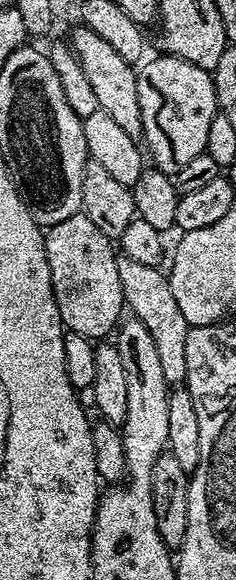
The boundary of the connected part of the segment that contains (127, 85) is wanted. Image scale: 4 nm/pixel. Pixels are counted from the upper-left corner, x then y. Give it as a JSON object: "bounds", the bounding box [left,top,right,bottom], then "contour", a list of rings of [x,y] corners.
{"bounds":[70,23,143,139],"contour":[[[83,23],[77,24],[77,29],[70,36],[72,50],[76,52],[76,58],[82,63],[82,71],[86,71],[86,79],[90,79],[90,87],[94,87],[94,95],[102,109],[126,131],[126,135],[140,139],[143,138],[142,107],[138,101],[138,83],[136,82],[136,69],[114,48],[94,31]]]}

